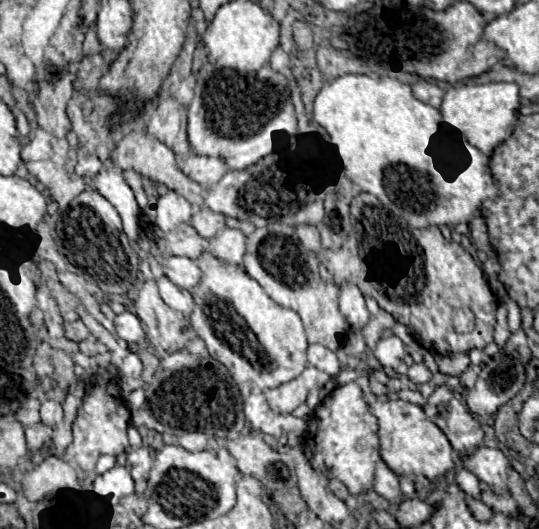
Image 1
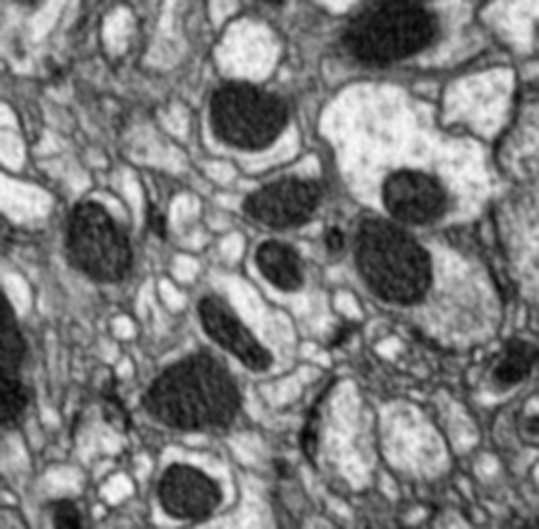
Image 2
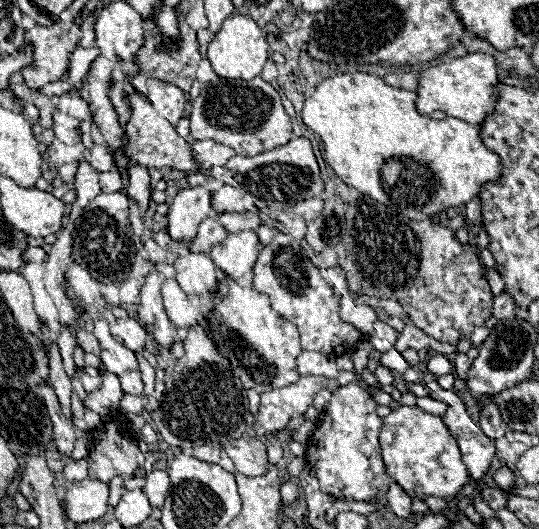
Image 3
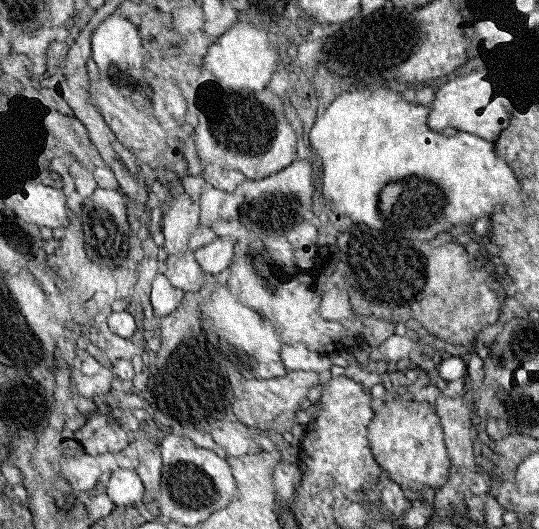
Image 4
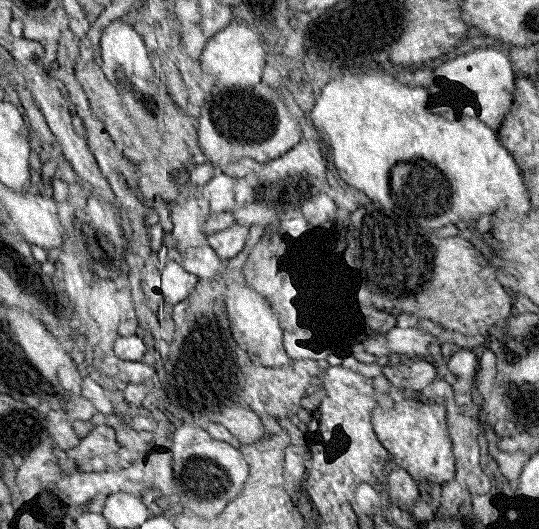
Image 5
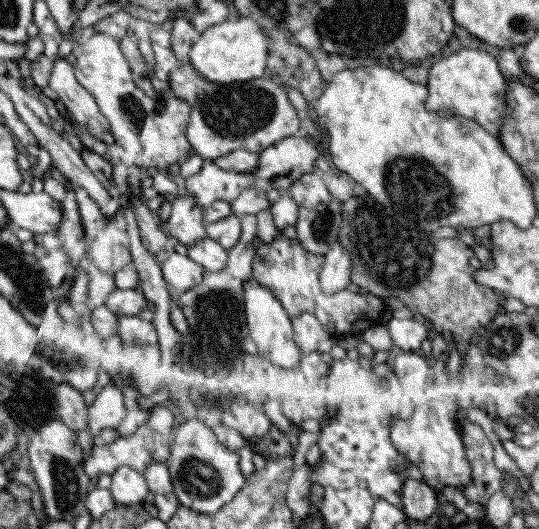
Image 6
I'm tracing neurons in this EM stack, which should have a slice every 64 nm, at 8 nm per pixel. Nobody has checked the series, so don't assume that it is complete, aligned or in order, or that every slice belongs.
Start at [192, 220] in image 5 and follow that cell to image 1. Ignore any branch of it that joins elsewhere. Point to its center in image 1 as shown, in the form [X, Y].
[172, 209]

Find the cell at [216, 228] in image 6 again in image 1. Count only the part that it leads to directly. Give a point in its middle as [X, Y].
[228, 245]

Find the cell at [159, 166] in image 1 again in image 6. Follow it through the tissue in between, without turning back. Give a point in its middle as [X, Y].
[77, 98]

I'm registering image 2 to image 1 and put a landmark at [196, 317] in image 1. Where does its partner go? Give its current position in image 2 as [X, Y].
[189, 313]

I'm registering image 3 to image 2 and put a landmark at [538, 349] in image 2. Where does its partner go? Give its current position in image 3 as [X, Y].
[527, 337]

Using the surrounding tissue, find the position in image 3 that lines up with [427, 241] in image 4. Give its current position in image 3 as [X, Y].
[423, 224]

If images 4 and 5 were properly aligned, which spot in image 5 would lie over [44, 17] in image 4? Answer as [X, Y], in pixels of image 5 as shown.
[56, 4]

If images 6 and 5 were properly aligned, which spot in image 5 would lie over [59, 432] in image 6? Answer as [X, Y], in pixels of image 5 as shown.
[47, 460]

